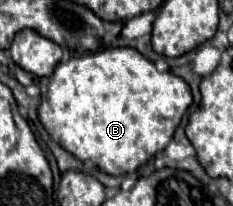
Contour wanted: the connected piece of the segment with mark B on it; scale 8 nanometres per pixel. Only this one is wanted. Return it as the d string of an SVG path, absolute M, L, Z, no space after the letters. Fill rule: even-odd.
M105 48L59 62L53 76L43 80L37 114L43 128L61 148L81 162L91 160L103 172L119 176L135 172L149 158L153 158L157 150L165 150L191 102L193 96L185 80L171 72L159 72L155 64L141 56L135 48Z

